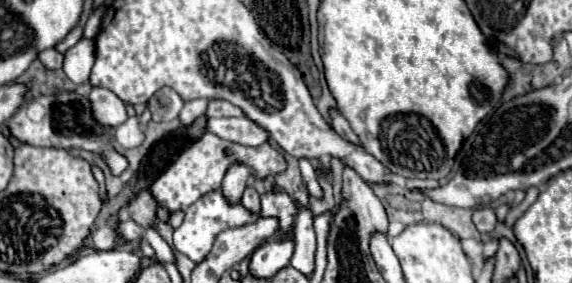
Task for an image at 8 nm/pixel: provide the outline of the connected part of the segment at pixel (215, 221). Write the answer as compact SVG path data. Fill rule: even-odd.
M221 191L217 193L209 193L205 197L201 197L197 203L193 203L187 211L185 211L185 219L181 223L179 229L175 229L175 249L185 253L189 259L193 259L195 263L201 263L201 259L205 259L205 255L209 255L215 237L229 227L241 227L245 223L253 223L257 219L257 215L251 215L243 205L229 205L225 201L225 197L221 195Z

